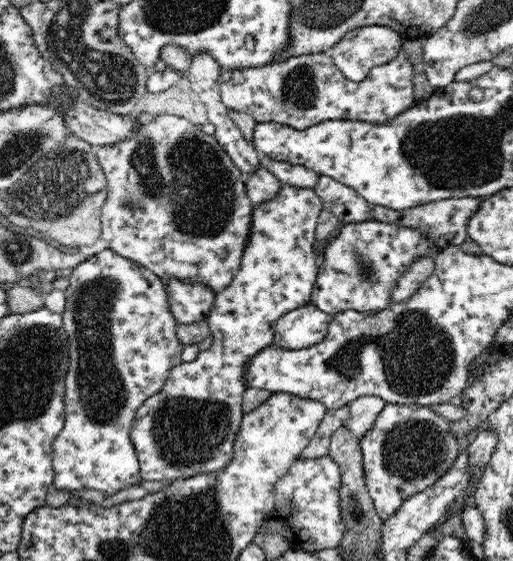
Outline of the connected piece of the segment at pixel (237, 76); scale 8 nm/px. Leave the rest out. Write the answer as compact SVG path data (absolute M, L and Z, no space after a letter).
M404 44L394 59L373 67L363 81L351 81L334 64L333 58L326 52L311 55L299 55L290 57L283 62L269 63L249 69L223 70L219 76L219 88L221 99L227 109L245 112L256 123L275 122L292 127L297 131L303 131L307 127L313 127L317 123L323 123L329 119L350 119L351 121L366 121L367 123L387 123L397 115L401 115L405 109L413 106L415 90L413 90L413 66L407 59Z

